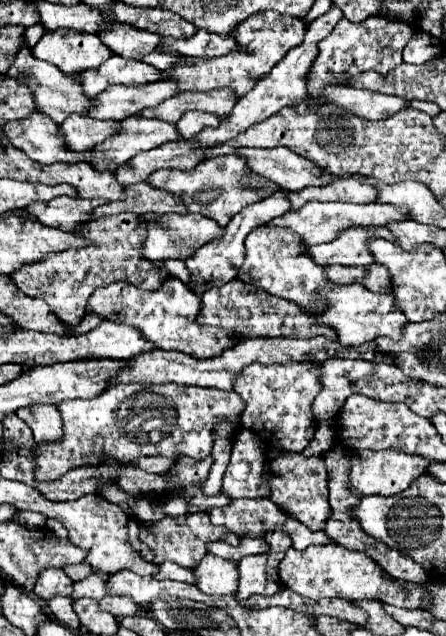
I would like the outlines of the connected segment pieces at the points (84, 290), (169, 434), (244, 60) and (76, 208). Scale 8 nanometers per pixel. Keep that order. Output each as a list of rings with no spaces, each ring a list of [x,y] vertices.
[[[117,214],[99,220],[91,220],[83,230],[75,230],[81,238],[87,238],[91,244],[85,248],[71,248],[59,254],[47,254],[31,266],[21,266],[11,274],[15,286],[29,294],[31,298],[41,298],[49,304],[51,312],[65,324],[77,326],[85,316],[85,306],[95,288],[109,286],[119,280],[129,280],[135,286],[157,290],[163,278],[169,278],[163,262],[151,262],[141,258],[139,248],[145,240],[145,226],[139,224],[137,214]]]
[[[119,384],[107,388],[103,394],[87,400],[67,400],[59,406],[63,418],[63,438],[55,442],[43,442],[33,446],[35,454],[35,476],[41,482],[53,482],[61,478],[73,468],[79,466],[97,466],[99,462],[107,462],[107,458],[115,458],[119,462],[133,462],[141,456],[163,456],[163,458],[207,458],[213,446],[213,428],[219,418],[231,418],[231,422],[239,422],[239,414],[243,412],[243,400],[237,392],[201,388],[201,386],[179,386],[179,384]]]
[[[275,10],[253,14],[245,22],[239,22],[239,26],[235,26],[235,30],[231,32],[231,38],[235,38],[235,42],[239,42],[243,50],[233,50],[231,54],[225,54],[223,58],[183,58],[183,62],[163,70],[161,80],[163,78],[175,80],[179,92],[185,92],[185,90],[207,92],[207,90],[231,88],[237,96],[243,96],[249,90],[253,90],[259,78],[265,78],[271,72],[271,68],[279,60],[285,58],[287,50],[303,42],[305,30],[307,26],[303,24],[303,20],[293,18],[293,16],[283,16]]]
[[[53,198],[53,202],[33,202],[23,212],[27,216],[37,218],[45,226],[51,228],[63,228],[65,232],[71,232],[77,224],[91,220],[91,210],[103,204],[105,200],[81,200],[81,198]]]

